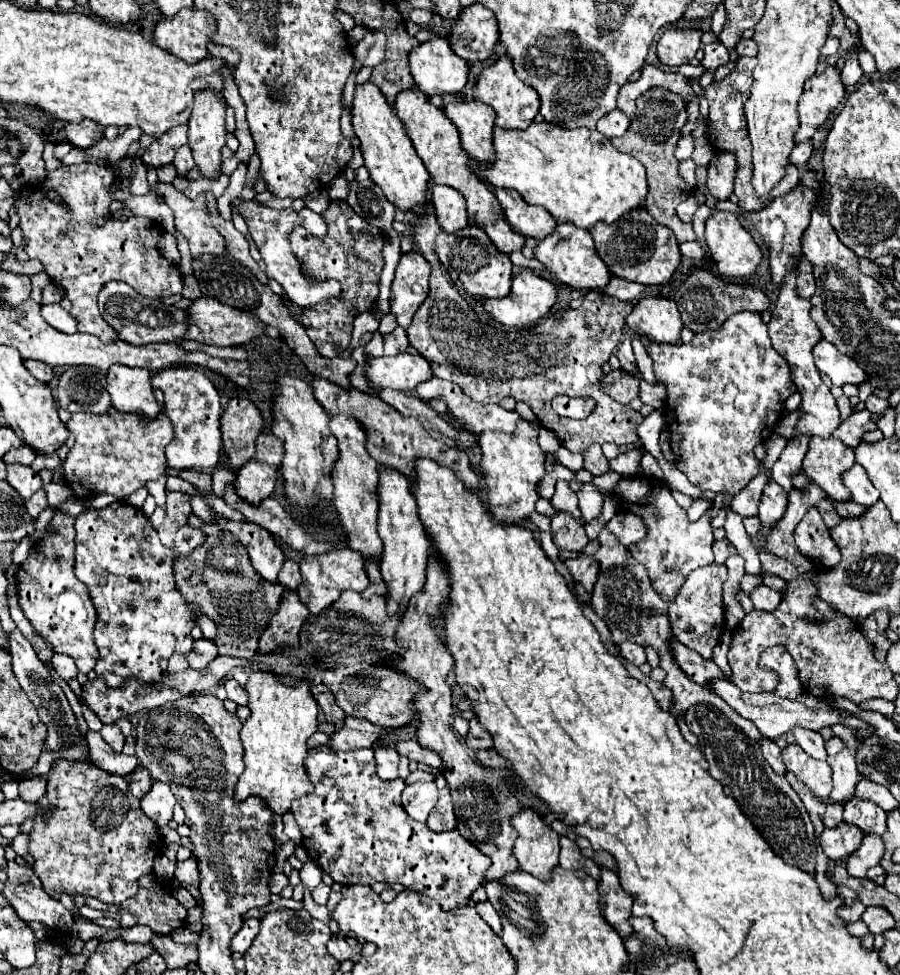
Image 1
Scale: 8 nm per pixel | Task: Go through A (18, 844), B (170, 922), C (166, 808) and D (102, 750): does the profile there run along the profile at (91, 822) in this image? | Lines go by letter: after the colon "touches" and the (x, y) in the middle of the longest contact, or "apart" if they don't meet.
A: touches (29, 842)
B: touches (130, 897)
C: touches (146, 813)
D: touches (111, 773)

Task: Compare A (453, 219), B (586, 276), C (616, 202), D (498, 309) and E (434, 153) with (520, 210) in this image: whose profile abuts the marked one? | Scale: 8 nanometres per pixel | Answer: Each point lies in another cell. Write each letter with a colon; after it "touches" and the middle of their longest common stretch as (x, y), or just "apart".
A: apart
B: touches (549, 234)
C: touches (528, 203)
D: apart
E: touches (504, 215)

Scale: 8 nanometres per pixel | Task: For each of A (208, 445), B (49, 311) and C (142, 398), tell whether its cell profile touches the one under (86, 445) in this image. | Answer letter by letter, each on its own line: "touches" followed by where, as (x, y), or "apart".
A: touches (170, 441)
B: apart
C: touches (140, 416)

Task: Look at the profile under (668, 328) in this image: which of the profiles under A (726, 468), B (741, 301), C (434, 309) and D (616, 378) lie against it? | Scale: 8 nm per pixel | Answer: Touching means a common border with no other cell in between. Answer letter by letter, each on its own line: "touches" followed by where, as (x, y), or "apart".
A: touches (660, 343)
B: touches (678, 310)
C: touches (627, 315)
D: apart

